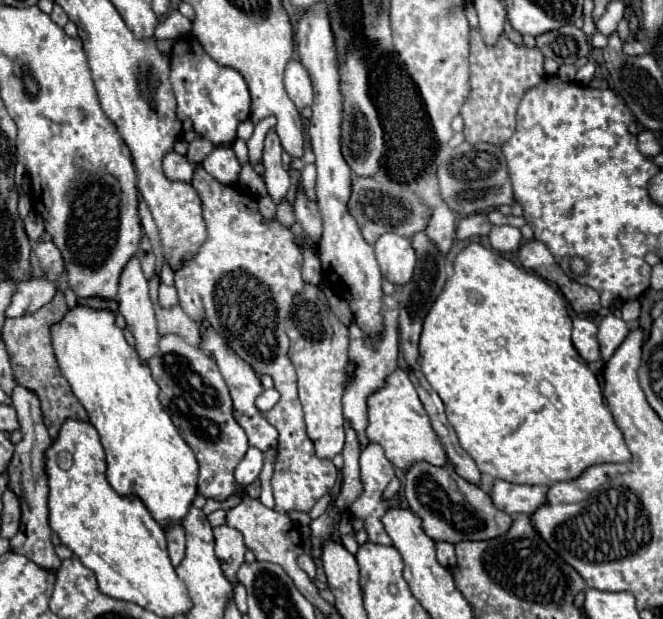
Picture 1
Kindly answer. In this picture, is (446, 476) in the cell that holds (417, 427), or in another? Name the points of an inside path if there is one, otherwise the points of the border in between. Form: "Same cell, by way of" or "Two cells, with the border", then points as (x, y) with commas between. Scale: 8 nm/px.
Two cells, with the border (404, 471), (415, 462), (425, 461), (435, 466), (443, 466), (448, 461)

